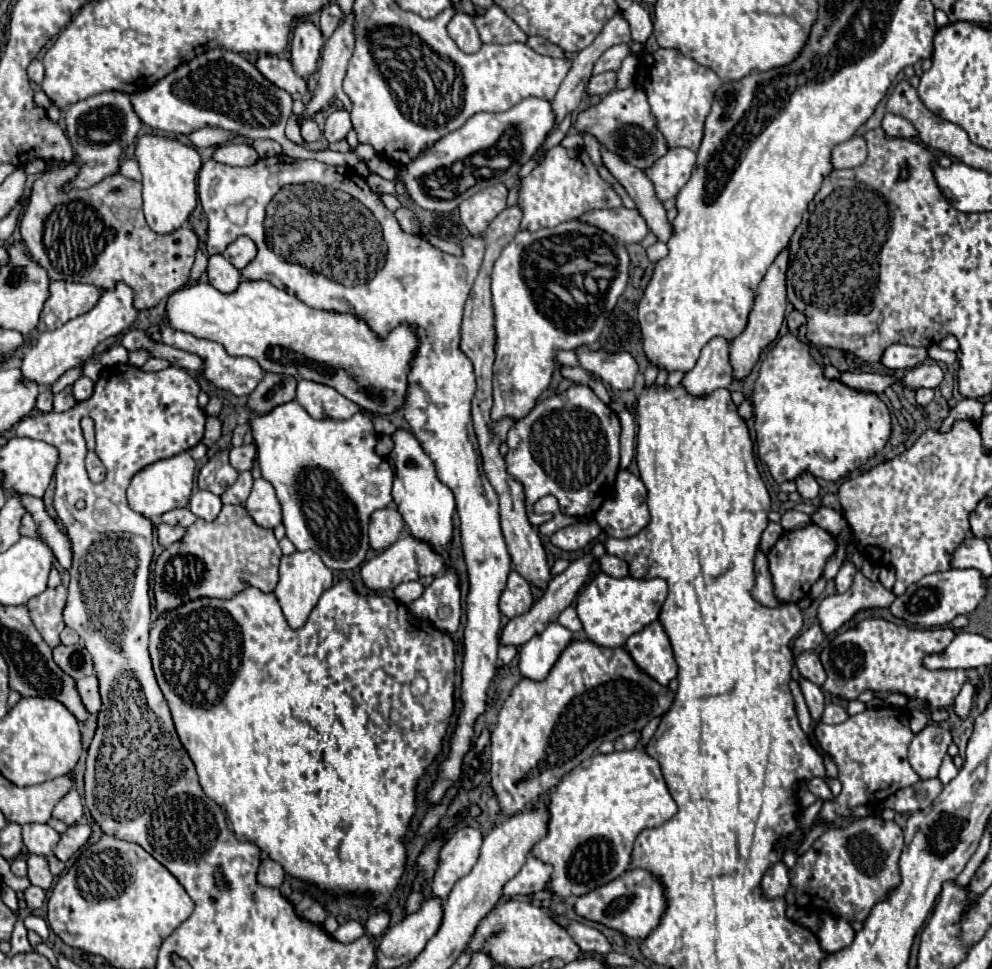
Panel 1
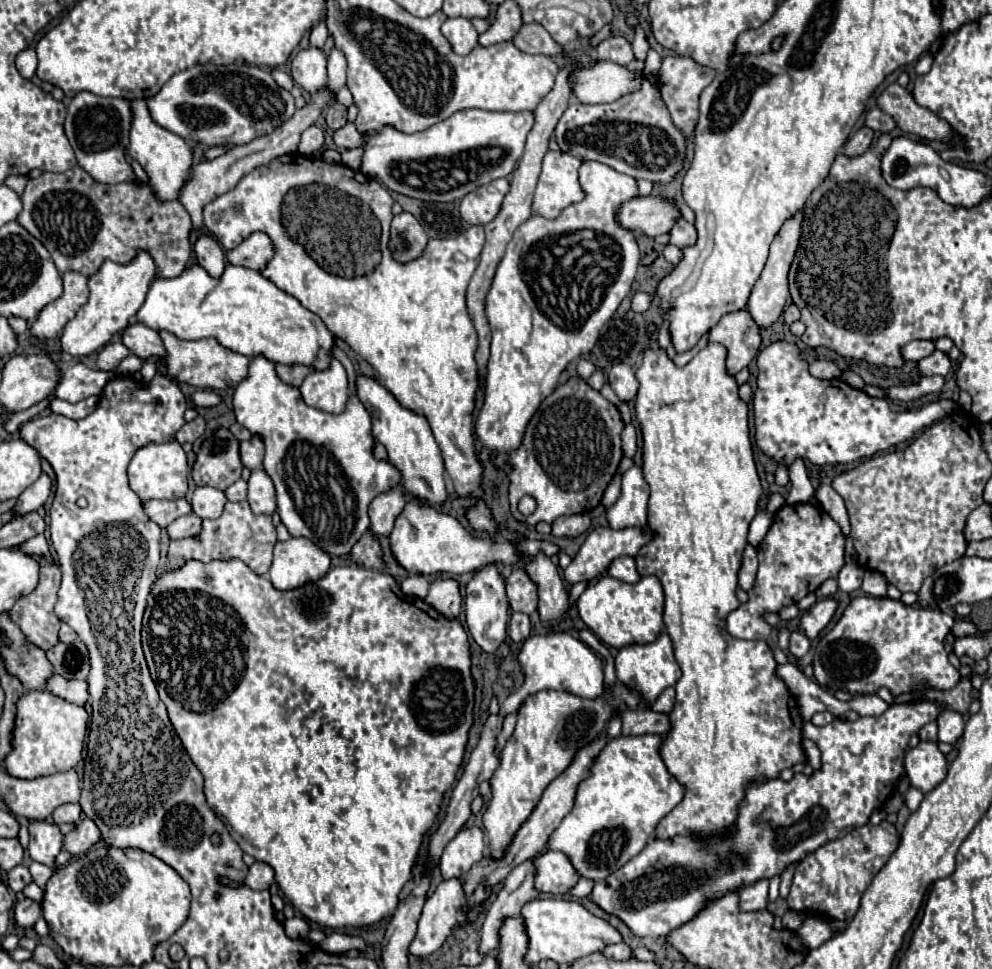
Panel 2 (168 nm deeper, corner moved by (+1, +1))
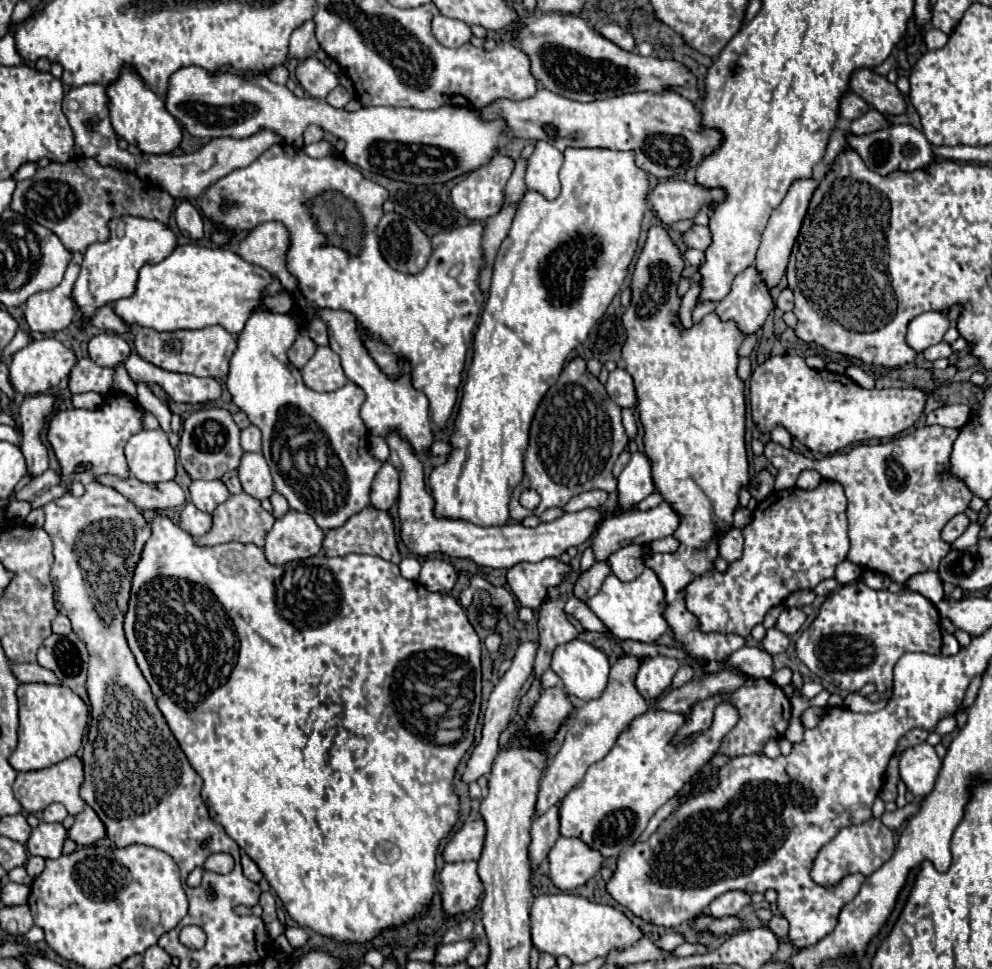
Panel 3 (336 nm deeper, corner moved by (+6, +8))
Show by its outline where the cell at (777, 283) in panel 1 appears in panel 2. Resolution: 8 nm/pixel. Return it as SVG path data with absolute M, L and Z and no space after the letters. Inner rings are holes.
M797 213L793 219L785 221L781 231L773 239L771 251L769 251L769 261L767 261L759 281L755 283L755 287L751 291L751 297L749 297L749 303L747 303L747 311L753 317L753 321L759 325L759 329L771 327L779 319L779 315L783 313L783 307L787 303L787 297L789 297L787 273L789 273L789 265L793 261L793 255L797 251L797 243L799 243L799 237L801 237L801 215L803 213Z

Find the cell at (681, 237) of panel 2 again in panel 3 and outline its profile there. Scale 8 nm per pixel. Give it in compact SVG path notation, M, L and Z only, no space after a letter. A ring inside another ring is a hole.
M694 226L692 230L688 230L684 234L684 240L690 248L698 248L698 250L706 250L712 244L712 232L706 226Z

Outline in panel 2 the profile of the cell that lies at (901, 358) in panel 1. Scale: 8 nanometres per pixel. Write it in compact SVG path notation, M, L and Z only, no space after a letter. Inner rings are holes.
M911 341L901 349L901 357L905 361L921 361L923 357L931 355L935 351L935 345L931 341Z

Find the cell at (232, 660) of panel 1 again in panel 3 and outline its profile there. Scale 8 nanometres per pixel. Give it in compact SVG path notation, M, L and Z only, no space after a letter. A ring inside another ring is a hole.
M156 514L150 520L150 538L146 540L140 560L134 568L132 574L132 588L130 588L130 600L128 600L128 610L124 614L124 634L128 640L128 646L136 658L138 668L142 670L146 682L152 688L152 694L156 698L156 706L158 710L164 714L174 738L178 740L182 752L186 754L188 762L192 764L192 768L202 776L204 780L204 788L202 788L202 798L206 800L206 806L210 810L210 816L214 822L222 824L226 834L258 864L260 872L264 874L264 878L268 880L268 884L274 888L274 892L278 894L278 898L282 900L286 912L290 914L290 918L302 926L302 928L310 928L316 934L336 940L338 944L366 944L370 942L374 936L378 936L384 930L390 928L400 928L406 922L420 918L428 912L428 908L432 906L432 898L438 890L438 878L434 878L436 874L436 852L440 842L450 834L450 830L454 828L454 824L458 822L460 816L460 798L454 792L454 776L456 776L456 768L460 764L460 760L464 758L464 754L470 750L472 742L474 742L474 732L476 732L476 724L478 724L478 714L480 714L480 702L482 702L482 674L480 674L480 656L482 656L482 646L480 646L480 638L474 630L474 626L470 624L470 620L466 618L462 606L458 604L458 600L452 594L442 594L442 592L432 592L426 590L422 584L416 584L414 580L406 580L402 578L400 570L396 564L382 560L378 556L368 556L368 554L348 554L348 556L340 556L340 558L330 558L322 552L318 552L316 556L304 558L304 560L292 560L280 566L274 566L266 560L264 550L258 548L256 544L240 544L240 542L228 542L224 546L198 546L194 536L190 536L186 530L182 530L178 524L174 524L168 516L164 514ZM420 684L428 684L432 688L442 688L440 694L428 696L428 694L420 694L416 692L416 688Z

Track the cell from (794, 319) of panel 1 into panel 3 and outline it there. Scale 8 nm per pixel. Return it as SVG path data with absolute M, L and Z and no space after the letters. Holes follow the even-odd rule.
M782 288L778 300L776 300L776 306L782 310L782 312L788 312L794 308L794 298L792 298L792 290L790 288Z

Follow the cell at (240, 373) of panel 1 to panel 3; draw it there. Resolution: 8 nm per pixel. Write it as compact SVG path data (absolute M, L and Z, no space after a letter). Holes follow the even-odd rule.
M208 326L200 330L174 330L174 332L136 328L134 348L138 356L142 356L146 362L152 362L154 366L160 366L164 370L224 378L228 374L228 362L236 350L236 338L230 332L226 332L222 326Z

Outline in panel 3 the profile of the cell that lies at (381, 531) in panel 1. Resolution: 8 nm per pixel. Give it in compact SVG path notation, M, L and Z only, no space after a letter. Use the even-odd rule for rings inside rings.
M384 462L370 490L372 506L376 506L378 510L390 510L390 506L398 500L398 488L400 488L400 480L396 468L390 462Z

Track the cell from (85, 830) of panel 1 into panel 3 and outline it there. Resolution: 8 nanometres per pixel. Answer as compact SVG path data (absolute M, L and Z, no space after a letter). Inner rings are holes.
M86 806L78 816L74 826L68 830L68 836L78 844L78 846L92 846L96 840L106 836L106 826L98 818L98 814Z

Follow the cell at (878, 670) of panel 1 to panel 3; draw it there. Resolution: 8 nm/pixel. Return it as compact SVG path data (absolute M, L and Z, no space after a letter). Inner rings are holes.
M862 580L840 586L840 590L832 592L820 606L814 622L796 640L796 654L808 670L842 692L858 692L868 682L876 684L878 692L884 692L892 686L892 668L904 652L940 654L941 647L941 617L928 598L908 588L902 588L898 594L892 594L890 590L872 590Z

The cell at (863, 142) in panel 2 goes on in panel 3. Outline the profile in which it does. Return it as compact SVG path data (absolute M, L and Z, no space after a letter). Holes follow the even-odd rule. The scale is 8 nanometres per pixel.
M870 108L866 114L862 114L860 118L856 118L850 126L850 132L854 134L870 134L870 132L876 132L876 130L882 130L890 126L890 122L886 120L884 114L880 114L878 110Z

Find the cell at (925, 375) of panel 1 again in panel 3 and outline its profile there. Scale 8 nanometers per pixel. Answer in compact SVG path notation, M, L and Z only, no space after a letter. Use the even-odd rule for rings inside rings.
M938 342L938 344L934 344L934 346L930 346L930 348L924 350L924 358L930 360L930 362L934 362L938 358L948 358L952 352L954 350L952 350L952 346L948 342Z

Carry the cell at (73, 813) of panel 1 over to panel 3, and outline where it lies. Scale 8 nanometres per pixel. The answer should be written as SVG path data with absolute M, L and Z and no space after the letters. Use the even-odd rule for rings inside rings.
M50 804L42 810L42 820L44 822L62 822L66 816L68 816L68 812L60 804Z

